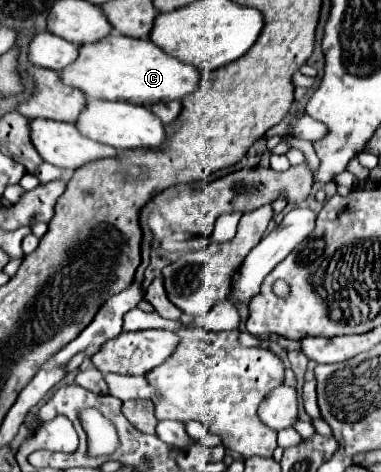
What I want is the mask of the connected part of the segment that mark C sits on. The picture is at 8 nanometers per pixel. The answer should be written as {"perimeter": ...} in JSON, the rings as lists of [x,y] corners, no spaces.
{"perimeter":[[[113,33],[97,43],[81,45],[77,61],[61,71],[61,79],[71,87],[81,89],[87,99],[153,105],[191,95],[199,85],[199,71],[191,65],[183,65],[183,61],[173,55],[167,55],[149,39],[145,41]]]}

